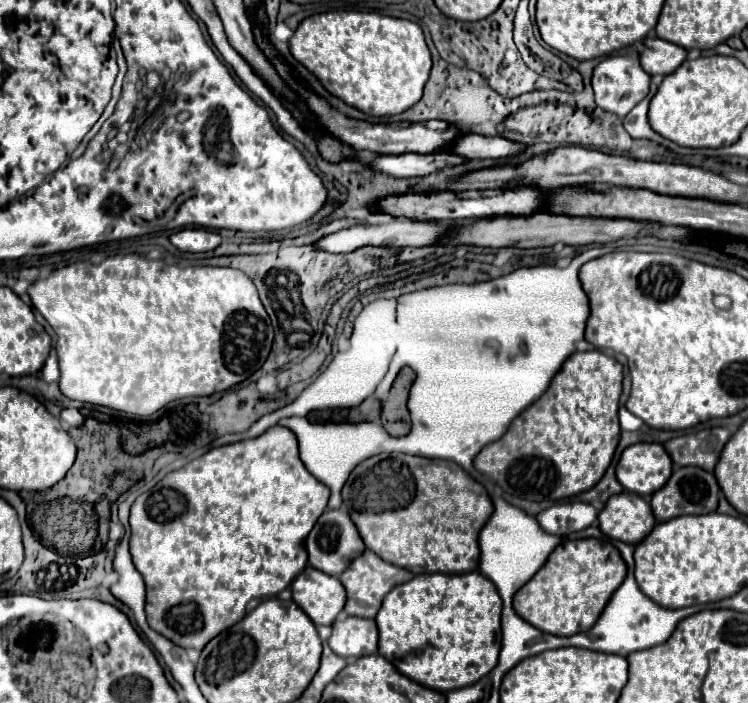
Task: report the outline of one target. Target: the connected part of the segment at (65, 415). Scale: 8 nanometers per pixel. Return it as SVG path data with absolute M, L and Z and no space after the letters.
M74 408L62 410L60 420L64 420L68 426L82 426L82 424L84 424L84 416L82 416L78 410L74 410Z

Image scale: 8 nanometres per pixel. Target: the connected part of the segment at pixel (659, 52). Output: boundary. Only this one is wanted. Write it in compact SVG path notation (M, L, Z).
M652 36L652 48L644 48L644 52L640 54L640 64L650 76L672 74L684 60L686 50L682 46L656 36Z

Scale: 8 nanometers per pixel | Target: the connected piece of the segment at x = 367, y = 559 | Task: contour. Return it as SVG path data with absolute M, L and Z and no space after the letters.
M364 550L356 560L352 560L352 564L348 566L348 570L340 576L340 582L344 584L346 592L348 592L348 600L346 600L346 608L344 612L348 616L360 616L360 618L374 618L382 606L384 596L398 584L412 580L414 574L394 566L390 562L384 562L378 554L374 554L372 550Z

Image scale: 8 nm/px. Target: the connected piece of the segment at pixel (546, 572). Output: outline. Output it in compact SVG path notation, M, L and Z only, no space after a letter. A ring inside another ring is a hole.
M566 540L554 548L546 564L514 596L514 610L526 622L554 636L590 630L604 606L626 578L626 562L610 540Z

